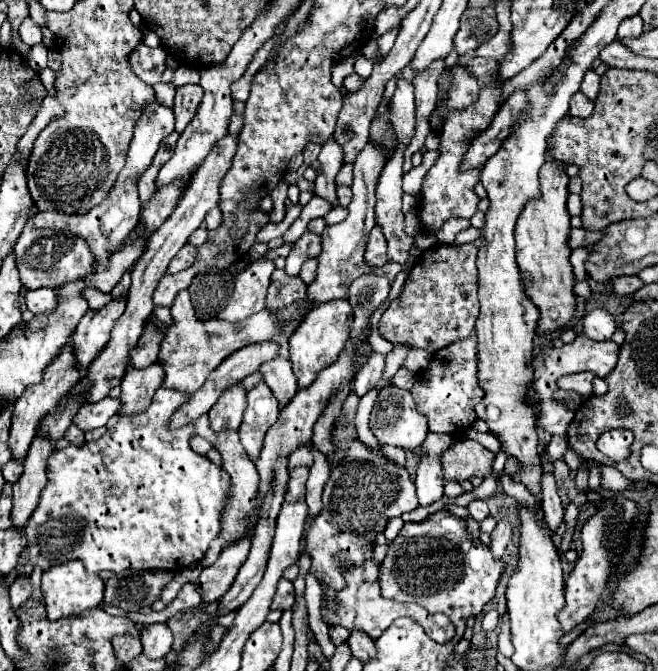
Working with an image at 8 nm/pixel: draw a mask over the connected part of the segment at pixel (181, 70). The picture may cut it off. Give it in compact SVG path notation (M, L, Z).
M179 66L175 70L175 76L173 76L173 85L176 88L179 86L187 85L189 82L199 82L199 72L195 68L185 68L185 66Z

